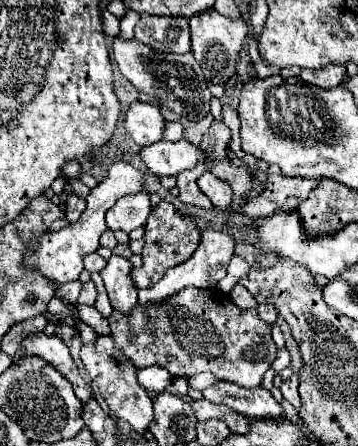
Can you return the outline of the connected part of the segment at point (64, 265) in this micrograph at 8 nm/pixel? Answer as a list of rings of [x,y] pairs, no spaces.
[[[115,162],[109,168],[107,176],[87,196],[87,210],[81,214],[81,218],[77,222],[67,224],[65,228],[61,228],[57,232],[45,232],[39,240],[35,240],[35,252],[29,252],[29,258],[27,258],[29,266],[35,266],[37,270],[41,270],[43,276],[59,280],[61,284],[77,280],[79,274],[83,272],[83,258],[99,248],[99,238],[107,230],[105,212],[121,196],[141,192],[143,190],[143,180],[145,180],[145,172],[133,168],[127,162]]]

